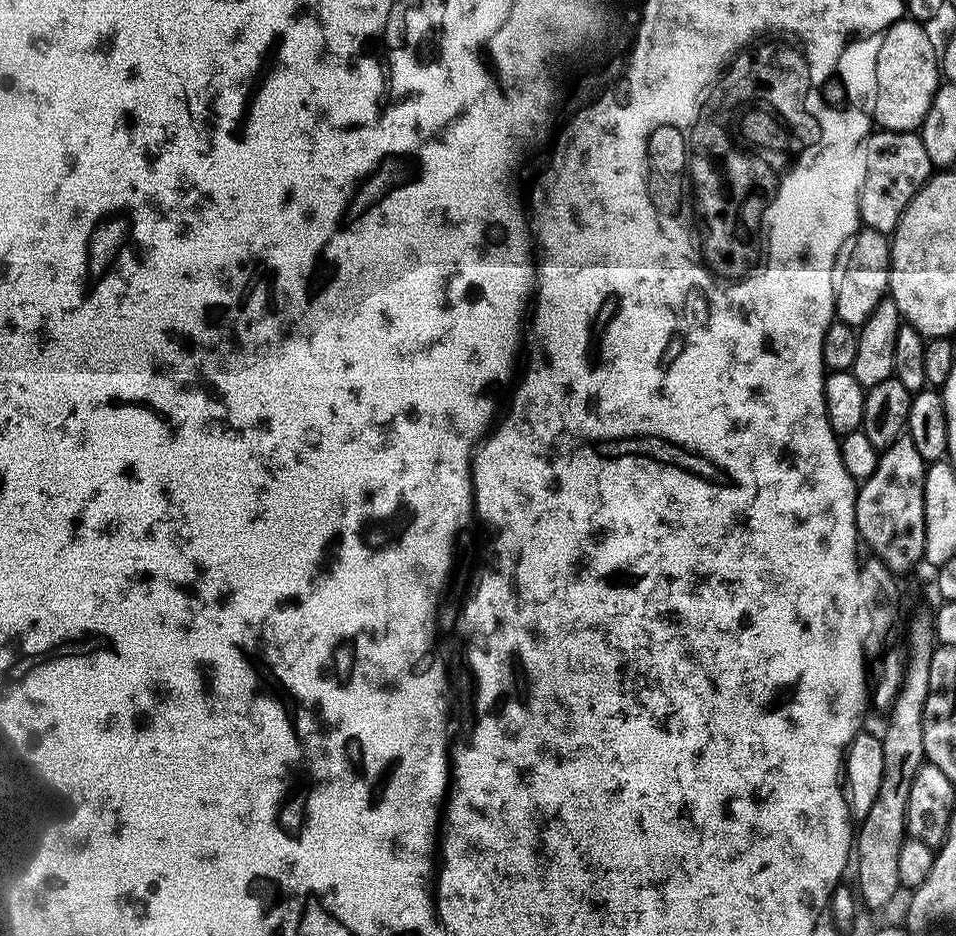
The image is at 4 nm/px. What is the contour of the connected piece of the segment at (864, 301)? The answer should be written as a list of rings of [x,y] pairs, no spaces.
[[[861,227],[840,241],[840,249],[832,262],[832,295],[835,319],[859,326],[870,318],[874,306],[885,299],[888,292],[890,240],[885,233]]]

